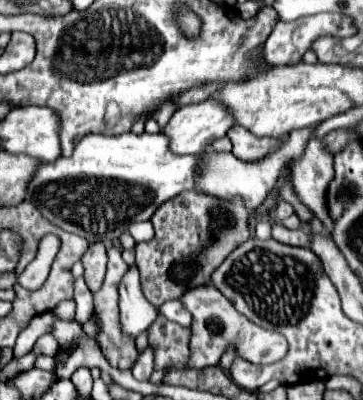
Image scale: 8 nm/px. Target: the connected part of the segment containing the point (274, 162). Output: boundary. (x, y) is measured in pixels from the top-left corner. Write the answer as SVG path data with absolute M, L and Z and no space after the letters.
M306 127L302 131L292 131L288 135L288 143L284 143L284 147L280 147L280 151L274 151L268 159L264 159L264 163L240 163L240 159L236 159L232 153L216 153L210 151L204 155L204 163L208 163L208 167L212 167L212 171L208 171L208 175L204 175L204 179L200 179L200 191L208 193L208 195L216 195L216 197L224 197L224 199L232 199L232 197L242 197L246 207L250 211L256 211L264 199L268 197L268 193L272 191L276 179L280 177L280 167L284 163L288 163L290 159L296 159L302 155L304 151L304 143L312 137L312 129L314 127Z

